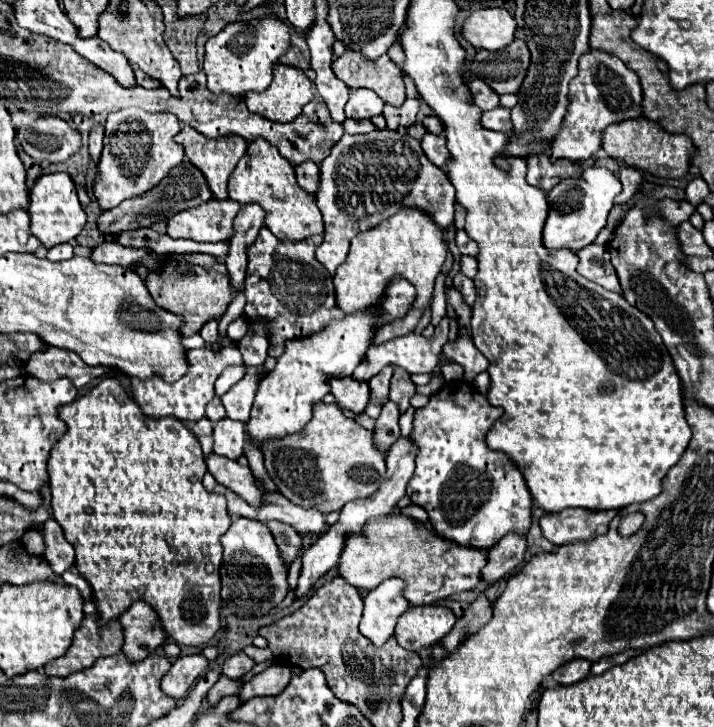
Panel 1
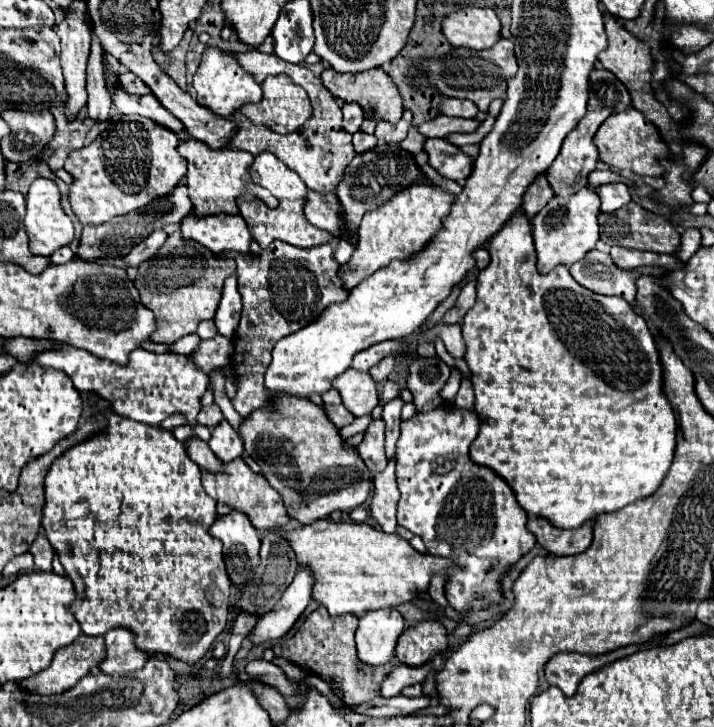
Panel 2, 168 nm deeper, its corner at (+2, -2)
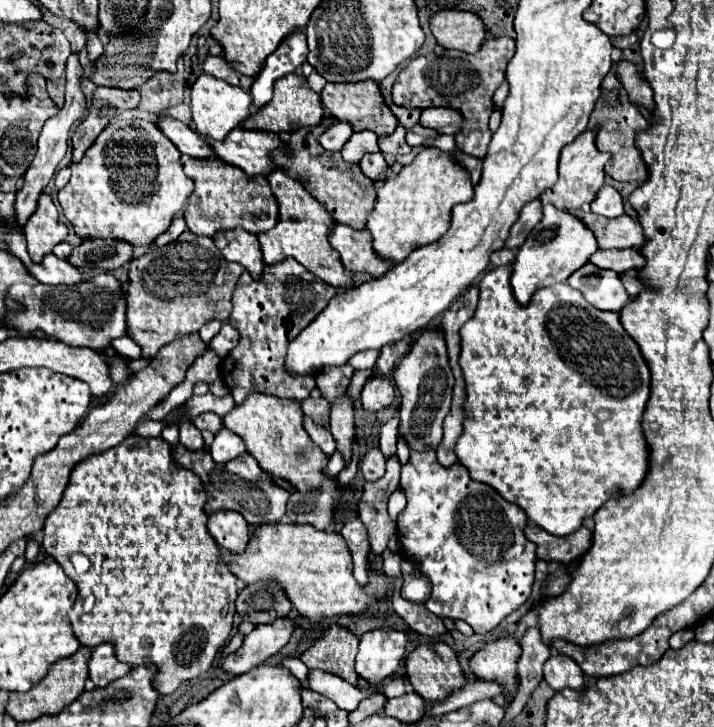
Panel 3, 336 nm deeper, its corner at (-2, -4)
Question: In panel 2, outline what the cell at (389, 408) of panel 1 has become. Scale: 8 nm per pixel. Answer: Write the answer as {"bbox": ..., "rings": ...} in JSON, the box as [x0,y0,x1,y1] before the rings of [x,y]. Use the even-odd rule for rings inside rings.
{"bbox":[358,418,388,474],"rings":[[[382,418],[370,422],[366,436],[364,436],[362,444],[358,446],[358,454],[362,456],[364,464],[368,466],[368,470],[372,474],[378,474],[386,468],[388,458],[384,454],[384,422],[382,422]]]}

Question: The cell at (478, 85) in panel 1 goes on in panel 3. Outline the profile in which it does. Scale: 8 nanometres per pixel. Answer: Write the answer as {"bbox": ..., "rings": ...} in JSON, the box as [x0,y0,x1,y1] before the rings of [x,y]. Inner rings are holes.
{"bbox":[420,108,462,134],"rings":[[[426,108],[422,110],[420,124],[438,130],[440,134],[452,134],[458,132],[458,124],[462,124],[462,116],[458,112],[450,112],[450,108]]]}

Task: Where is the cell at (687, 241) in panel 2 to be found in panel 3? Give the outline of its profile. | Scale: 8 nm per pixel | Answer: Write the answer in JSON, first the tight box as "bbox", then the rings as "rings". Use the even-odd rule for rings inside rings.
{"bbox":[568,264,632,310],"rings":[[[584,264],[568,278],[568,284],[584,294],[584,298],[602,310],[622,310],[632,296],[622,288],[620,274],[602,270],[594,264]]]}

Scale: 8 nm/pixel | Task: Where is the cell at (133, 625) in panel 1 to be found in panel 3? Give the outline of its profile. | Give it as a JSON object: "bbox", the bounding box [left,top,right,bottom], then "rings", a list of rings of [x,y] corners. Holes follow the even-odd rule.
{"bbox":[88,644,132,686],"rings":[[[112,644],[96,646],[88,666],[90,666],[90,680],[96,686],[106,686],[106,684],[110,684],[116,678],[126,676],[132,670],[130,664],[122,664],[114,656],[114,646]]]}

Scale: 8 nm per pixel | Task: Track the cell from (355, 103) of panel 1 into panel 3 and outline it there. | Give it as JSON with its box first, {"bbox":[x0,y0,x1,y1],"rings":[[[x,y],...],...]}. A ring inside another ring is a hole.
{"bbox":[320,122,352,150],"rings":[[[336,122],[334,126],[330,126],[322,136],[320,136],[320,144],[326,150],[342,150],[342,146],[346,144],[346,140],[352,136],[352,128],[346,122]]]}

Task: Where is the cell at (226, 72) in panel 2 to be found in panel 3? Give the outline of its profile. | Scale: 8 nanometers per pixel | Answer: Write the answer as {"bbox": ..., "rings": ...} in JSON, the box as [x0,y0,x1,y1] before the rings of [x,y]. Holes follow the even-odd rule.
{"bbox":[192,74,250,140],"rings":[[[200,74],[196,78],[196,82],[192,84],[192,126],[196,128],[196,132],[200,132],[202,136],[210,136],[214,140],[224,140],[226,134],[240,126],[248,116],[250,116],[250,92],[226,84],[224,80],[218,80],[214,76],[208,74]]]}

